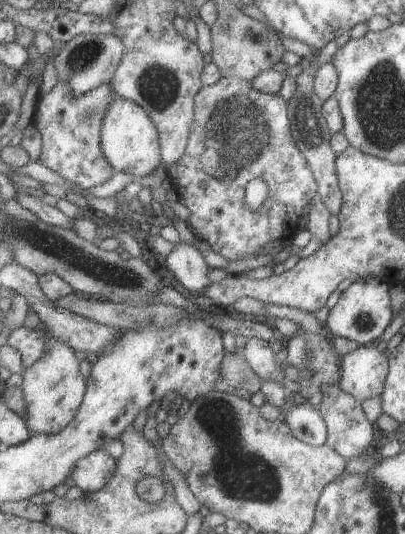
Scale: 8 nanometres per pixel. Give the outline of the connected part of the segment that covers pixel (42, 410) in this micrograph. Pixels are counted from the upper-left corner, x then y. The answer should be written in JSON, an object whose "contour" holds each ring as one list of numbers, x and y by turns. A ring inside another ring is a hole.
{"contour":[[42,323,40,327,47,333,49,350,44,358,23,373,25,382,22,387,28,408,26,420,34,433,54,435,64,431,77,417,85,401,88,378,80,371,81,360,76,357,75,349,52,336]]}

